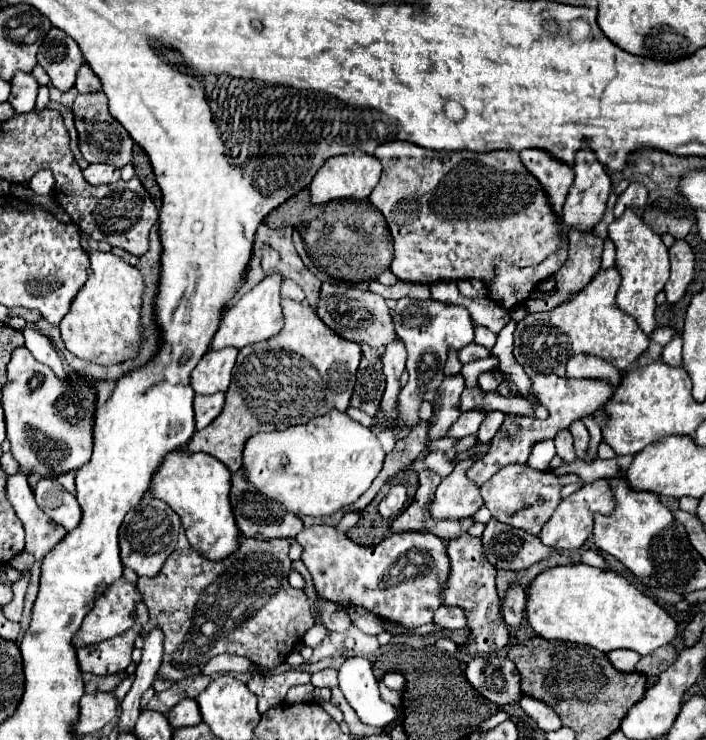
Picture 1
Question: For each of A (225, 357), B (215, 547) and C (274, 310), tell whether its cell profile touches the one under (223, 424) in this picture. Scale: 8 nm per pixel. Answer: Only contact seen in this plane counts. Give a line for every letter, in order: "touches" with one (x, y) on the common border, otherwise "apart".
A: touches (232, 372)
B: touches (210, 455)
C: touches (273, 335)

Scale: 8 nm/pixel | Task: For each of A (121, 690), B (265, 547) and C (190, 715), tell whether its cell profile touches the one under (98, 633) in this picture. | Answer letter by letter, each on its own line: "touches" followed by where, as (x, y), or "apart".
A: apart
B: touches (140, 591)
C: apart

